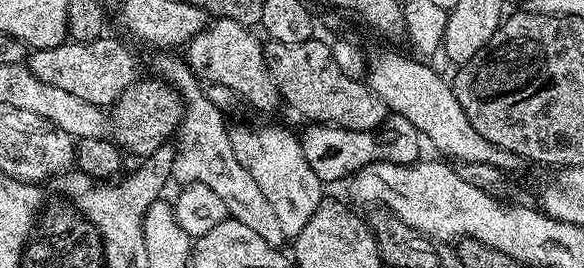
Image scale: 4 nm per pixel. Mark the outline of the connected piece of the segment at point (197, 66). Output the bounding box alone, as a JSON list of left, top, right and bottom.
[184,18,280,114]

